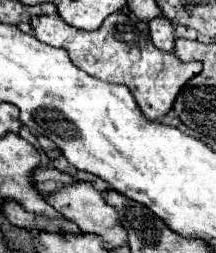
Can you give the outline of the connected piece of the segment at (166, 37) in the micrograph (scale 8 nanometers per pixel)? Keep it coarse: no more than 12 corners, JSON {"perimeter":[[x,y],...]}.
{"perimeter":[[164,17],[152,19],[150,39],[160,51],[174,49],[174,27]]}

